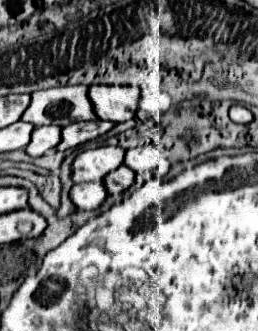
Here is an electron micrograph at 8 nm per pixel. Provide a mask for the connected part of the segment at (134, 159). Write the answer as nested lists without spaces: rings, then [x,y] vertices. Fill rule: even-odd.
[[[150,146],[126,150],[124,164],[126,164],[128,168],[132,168],[136,174],[154,172],[154,170],[158,170],[158,168],[162,168],[164,172],[170,172],[170,162],[166,162],[166,160],[162,158],[162,154],[158,154],[156,148],[150,148]]]

